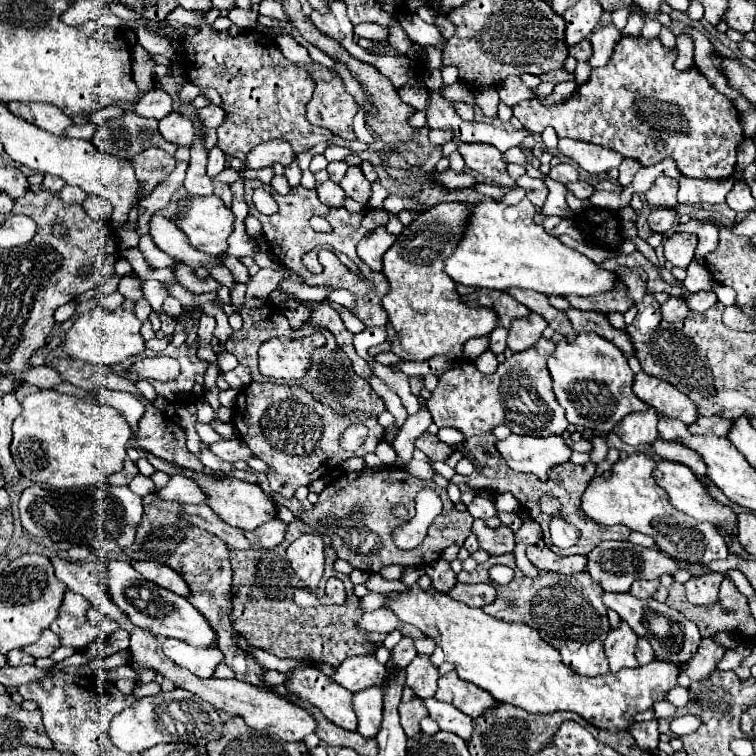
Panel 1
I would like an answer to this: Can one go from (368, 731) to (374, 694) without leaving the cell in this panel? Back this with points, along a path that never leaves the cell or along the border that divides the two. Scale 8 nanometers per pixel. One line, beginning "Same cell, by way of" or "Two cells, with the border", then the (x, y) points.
Same cell, by way of (365, 713)

